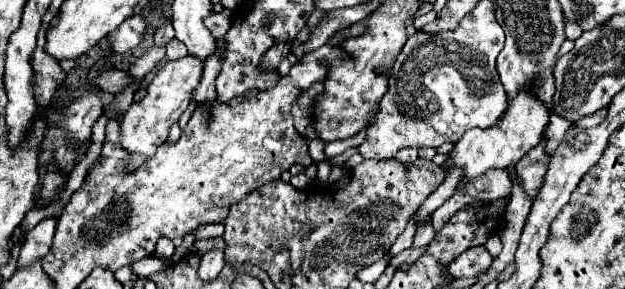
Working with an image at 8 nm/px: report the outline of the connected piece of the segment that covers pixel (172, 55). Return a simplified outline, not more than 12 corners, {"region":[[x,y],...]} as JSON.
{"region":[[180,40],[166,44],[166,60],[186,56],[186,48]]}

